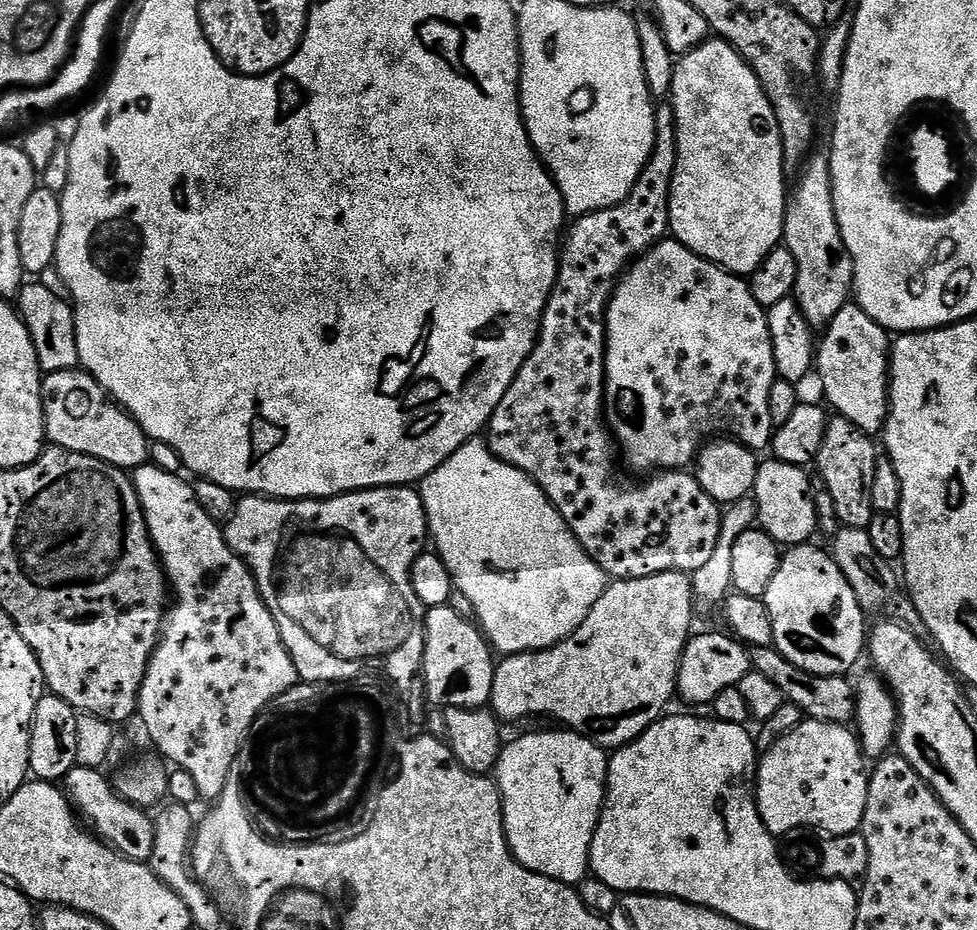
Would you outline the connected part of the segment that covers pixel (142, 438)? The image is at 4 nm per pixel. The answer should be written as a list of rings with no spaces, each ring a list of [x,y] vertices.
[[[73,370],[47,373],[42,380],[42,395],[44,397],[44,430],[47,439],[55,447],[65,448],[71,452],[81,452],[125,470],[135,470],[141,464],[149,463],[150,437],[140,428],[140,423],[135,418],[113,403],[108,393],[100,387],[100,383],[87,372]]]

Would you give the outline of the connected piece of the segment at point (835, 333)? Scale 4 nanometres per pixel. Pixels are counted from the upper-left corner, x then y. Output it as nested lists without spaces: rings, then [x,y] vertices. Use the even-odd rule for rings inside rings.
[[[844,304],[823,329],[814,368],[817,373],[820,371],[824,396],[836,407],[835,411],[854,422],[866,435],[879,437],[888,421],[890,336],[885,328],[867,316],[859,304]]]

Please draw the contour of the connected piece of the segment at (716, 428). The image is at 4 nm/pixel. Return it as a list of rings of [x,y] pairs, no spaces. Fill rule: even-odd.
[[[665,238],[661,240],[659,244],[655,244],[652,247],[652,251],[646,252],[643,256],[639,257],[639,259],[625,271],[624,275],[619,277],[616,287],[612,289],[612,296],[608,300],[608,311],[604,313],[604,323],[606,325],[606,335],[604,338],[604,419],[607,423],[609,433],[614,437],[615,443],[618,445],[619,455],[620,452],[624,455],[625,462],[628,463],[634,471],[644,472],[643,474],[652,474],[657,470],[683,469],[685,466],[691,465],[693,461],[695,461],[706,438],[715,437],[717,434],[724,438],[738,440],[741,444],[744,444],[747,448],[751,448],[752,451],[757,454],[763,453],[763,448],[765,450],[771,445],[774,429],[772,427],[772,419],[770,418],[770,386],[778,378],[776,374],[776,363],[774,362],[774,346],[770,342],[770,326],[768,325],[767,311],[761,304],[754,302],[754,294],[748,289],[747,279],[734,276],[731,272],[726,272],[723,268],[719,268],[717,264],[712,264],[708,260],[702,259],[701,256],[695,256],[686,245],[679,244],[675,238]]]

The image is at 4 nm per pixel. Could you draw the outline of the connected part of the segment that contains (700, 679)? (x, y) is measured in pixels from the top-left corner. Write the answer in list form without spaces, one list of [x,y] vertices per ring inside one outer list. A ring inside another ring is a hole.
[[[708,632],[705,636],[696,634],[689,639],[680,659],[680,673],[676,679],[679,699],[689,700],[692,704],[711,705],[712,699],[722,694],[722,690],[737,687],[742,678],[753,671],[749,649],[731,635],[721,632]]]

